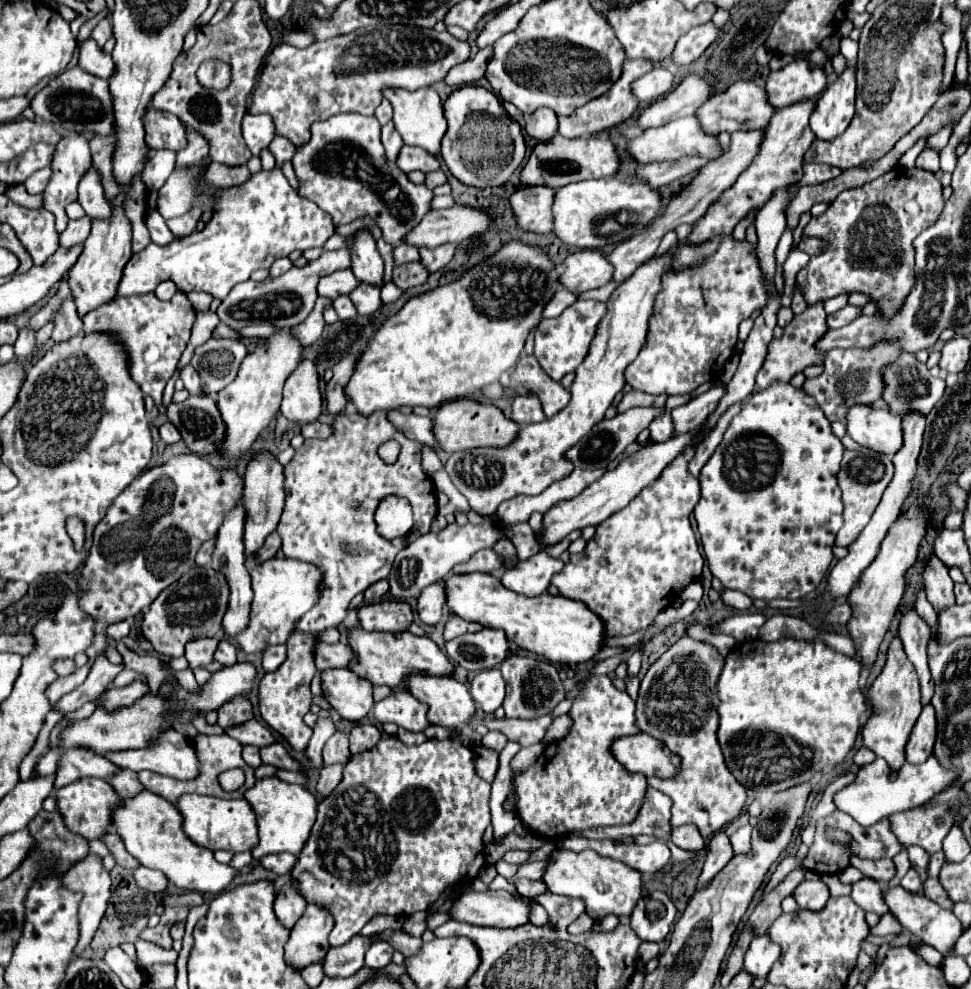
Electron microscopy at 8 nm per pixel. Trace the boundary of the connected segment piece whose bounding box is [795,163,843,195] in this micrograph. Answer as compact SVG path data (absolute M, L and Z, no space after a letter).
M808 163L803 165L804 176L795 185L795 195L803 185L813 185L815 183L823 183L838 177L843 171L837 167L826 164Z

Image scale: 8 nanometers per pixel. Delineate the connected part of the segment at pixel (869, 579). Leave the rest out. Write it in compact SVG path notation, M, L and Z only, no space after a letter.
M909 507L907 513L889 529L875 561L863 571L863 577L859 577L859 585L855 585L855 589L847 597L847 603L851 605L851 611L853 611L851 621L847 623L847 631L855 643L857 659L867 669L873 667L879 653L879 645L889 629L889 623L897 611L897 605L901 603L901 597L905 591L905 571L917 559L917 549L925 535L927 519L929 519L929 511L923 511L921 507L913 507L913 509Z

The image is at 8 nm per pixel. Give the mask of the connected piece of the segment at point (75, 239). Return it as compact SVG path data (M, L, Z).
M83 217L77 221L69 221L67 229L61 233L61 247L71 247L71 245L79 245L87 239L87 233L91 229L91 217Z

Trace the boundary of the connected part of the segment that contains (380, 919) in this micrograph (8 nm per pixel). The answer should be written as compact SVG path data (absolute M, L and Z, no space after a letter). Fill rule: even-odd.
M377 915L373 917L361 931L359 935L365 935L365 937L375 937L379 933L385 933L385 931L397 931L403 927L403 919L397 919L397 917L389 917L389 915Z

